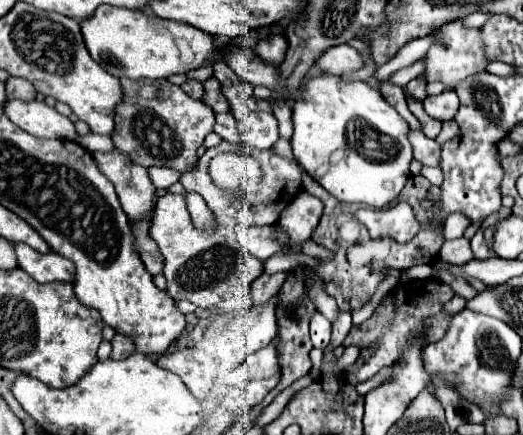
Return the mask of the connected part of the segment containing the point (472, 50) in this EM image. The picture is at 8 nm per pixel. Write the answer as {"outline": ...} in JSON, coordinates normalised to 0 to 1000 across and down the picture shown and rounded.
{"outline":[[[866,46],[836,64],[828,78],[836,83],[836,92],[805,133],[813,161],[801,179],[809,179],[813,189],[843,189],[855,198],[855,207],[870,207],[874,193],[889,179],[931,161],[935,133],[927,120],[927,97],[920,92],[920,64],[897,64],[885,55],[885,46]]]}

